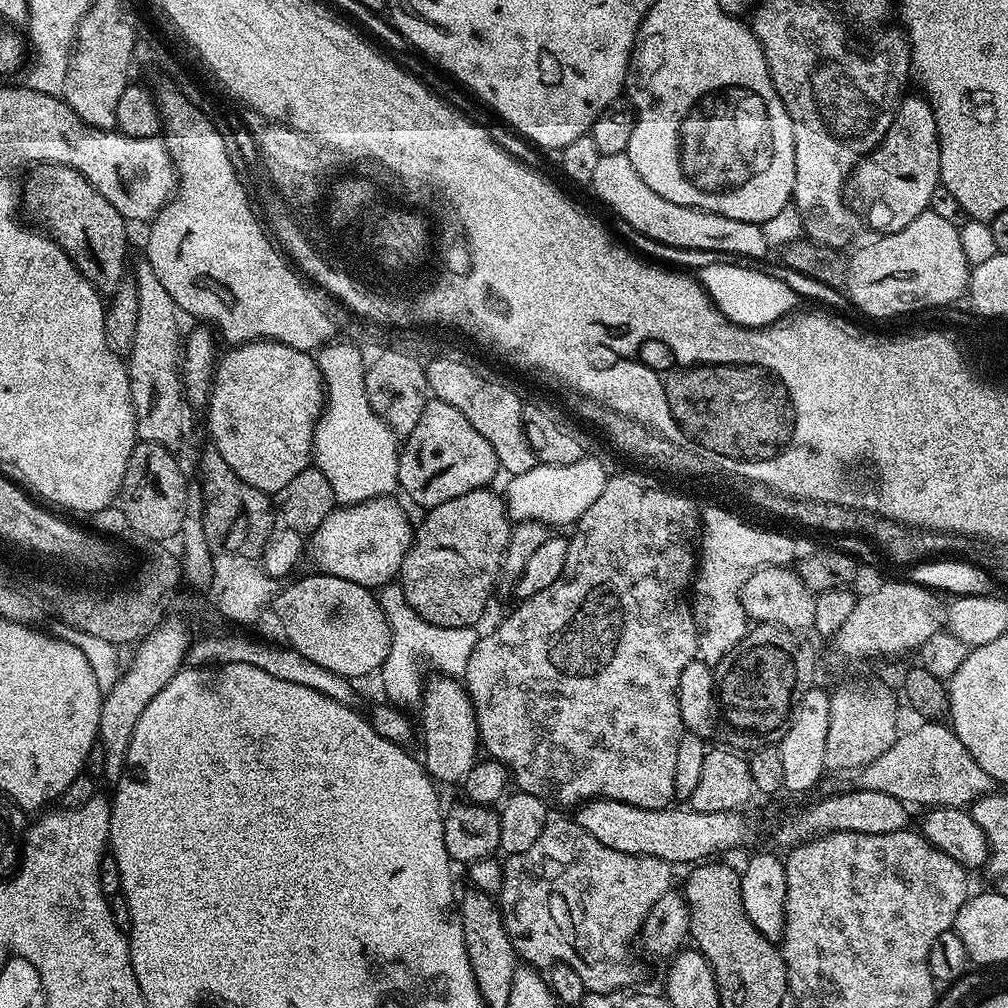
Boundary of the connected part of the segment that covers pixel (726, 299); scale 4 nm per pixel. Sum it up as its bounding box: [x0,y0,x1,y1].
[692,266,806,328]

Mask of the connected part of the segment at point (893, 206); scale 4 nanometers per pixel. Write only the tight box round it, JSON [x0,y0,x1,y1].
[846,95,940,233]

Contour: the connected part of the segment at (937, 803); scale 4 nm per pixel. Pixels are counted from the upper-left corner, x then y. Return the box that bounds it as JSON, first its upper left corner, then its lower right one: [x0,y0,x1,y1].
[857,722,994,808]

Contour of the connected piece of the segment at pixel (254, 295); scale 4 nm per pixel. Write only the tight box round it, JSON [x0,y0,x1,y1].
[146,86,336,353]

